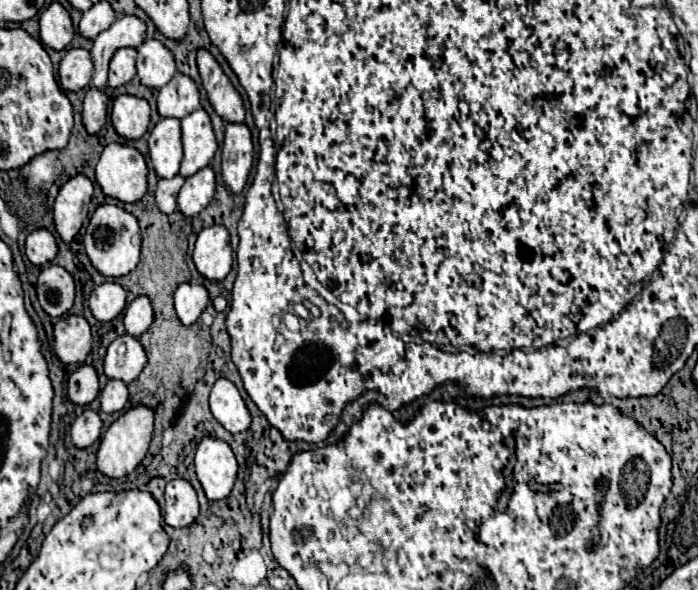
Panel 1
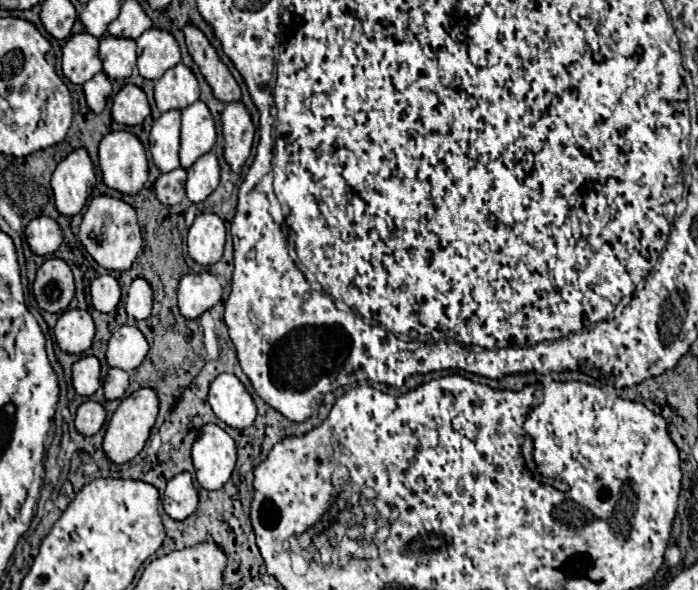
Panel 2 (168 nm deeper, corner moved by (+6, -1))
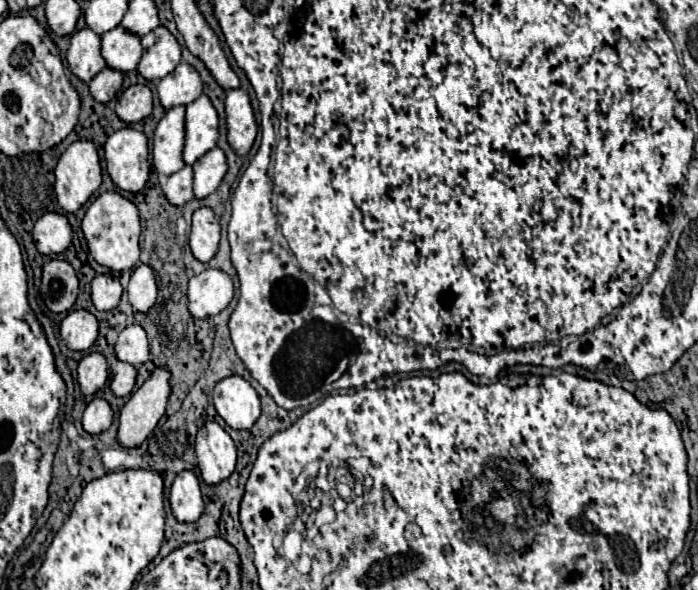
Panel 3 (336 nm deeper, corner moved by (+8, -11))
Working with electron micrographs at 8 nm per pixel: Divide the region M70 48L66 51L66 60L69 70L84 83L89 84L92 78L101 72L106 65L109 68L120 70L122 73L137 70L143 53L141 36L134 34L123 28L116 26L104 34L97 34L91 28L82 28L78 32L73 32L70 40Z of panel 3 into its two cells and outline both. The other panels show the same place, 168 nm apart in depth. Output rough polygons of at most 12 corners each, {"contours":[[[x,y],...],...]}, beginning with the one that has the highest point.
{"contours":[[[116,26],[101,35],[109,68],[137,70],[141,36]],[[73,32],[67,66],[89,84],[106,68],[101,34]]]}

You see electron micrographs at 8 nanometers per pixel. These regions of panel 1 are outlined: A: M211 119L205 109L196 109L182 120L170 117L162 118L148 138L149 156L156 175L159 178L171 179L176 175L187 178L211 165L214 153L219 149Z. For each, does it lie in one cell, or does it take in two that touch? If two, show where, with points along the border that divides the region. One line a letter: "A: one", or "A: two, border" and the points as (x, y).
A: two, border (181, 120), (180, 140), (182, 143), (182, 159), (178, 169), (179, 174)

